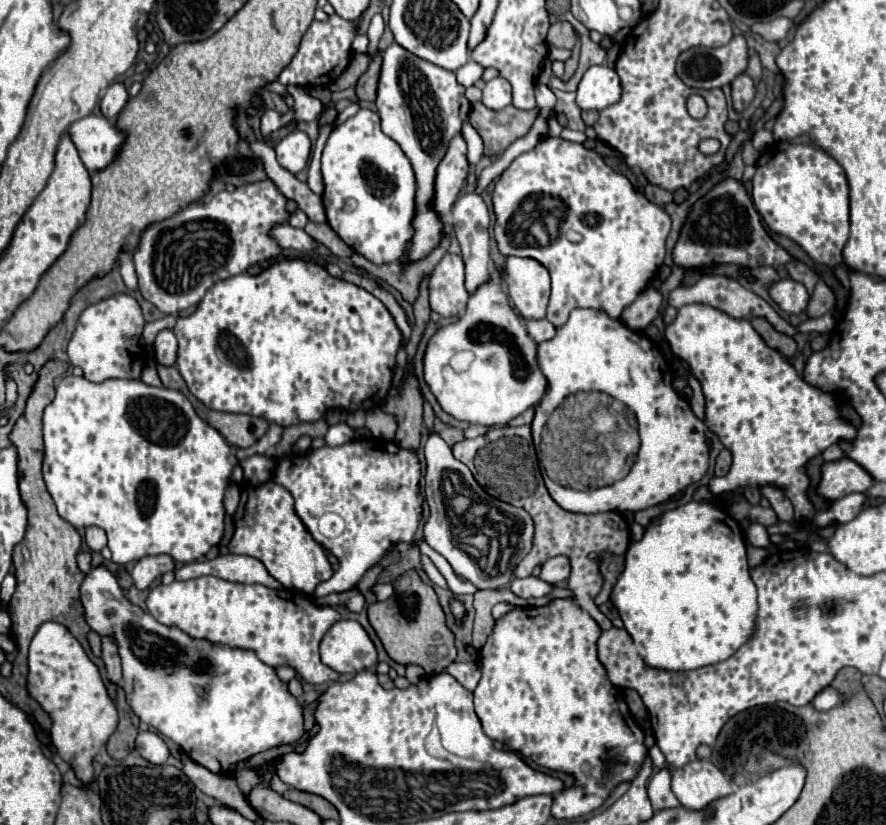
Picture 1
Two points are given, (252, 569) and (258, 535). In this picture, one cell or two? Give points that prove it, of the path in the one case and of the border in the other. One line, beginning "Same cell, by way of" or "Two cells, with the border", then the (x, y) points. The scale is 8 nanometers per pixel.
Two cells, with the border (229, 553), (260, 559), (268, 569), (268, 572), (278, 582), (281, 582), (284, 588)

